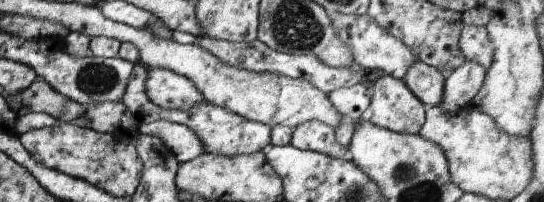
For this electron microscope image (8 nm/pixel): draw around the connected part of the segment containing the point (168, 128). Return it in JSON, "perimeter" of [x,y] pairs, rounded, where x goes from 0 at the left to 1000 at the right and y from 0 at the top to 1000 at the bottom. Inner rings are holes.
{"perimeter":[[[303,589],[254,619],[252,658],[296,688],[296,708],[322,767],[327,807],[357,787],[375,757],[369,698],[347,629],[313,609]]]}

